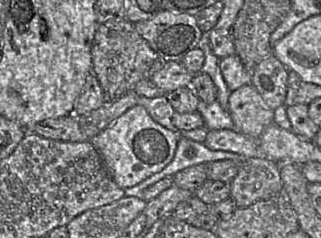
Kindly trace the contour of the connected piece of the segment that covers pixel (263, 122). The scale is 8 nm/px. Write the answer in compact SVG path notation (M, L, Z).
M244 85L231 92L228 112L237 132L258 139L266 127L274 123L274 111L266 107L257 90Z

